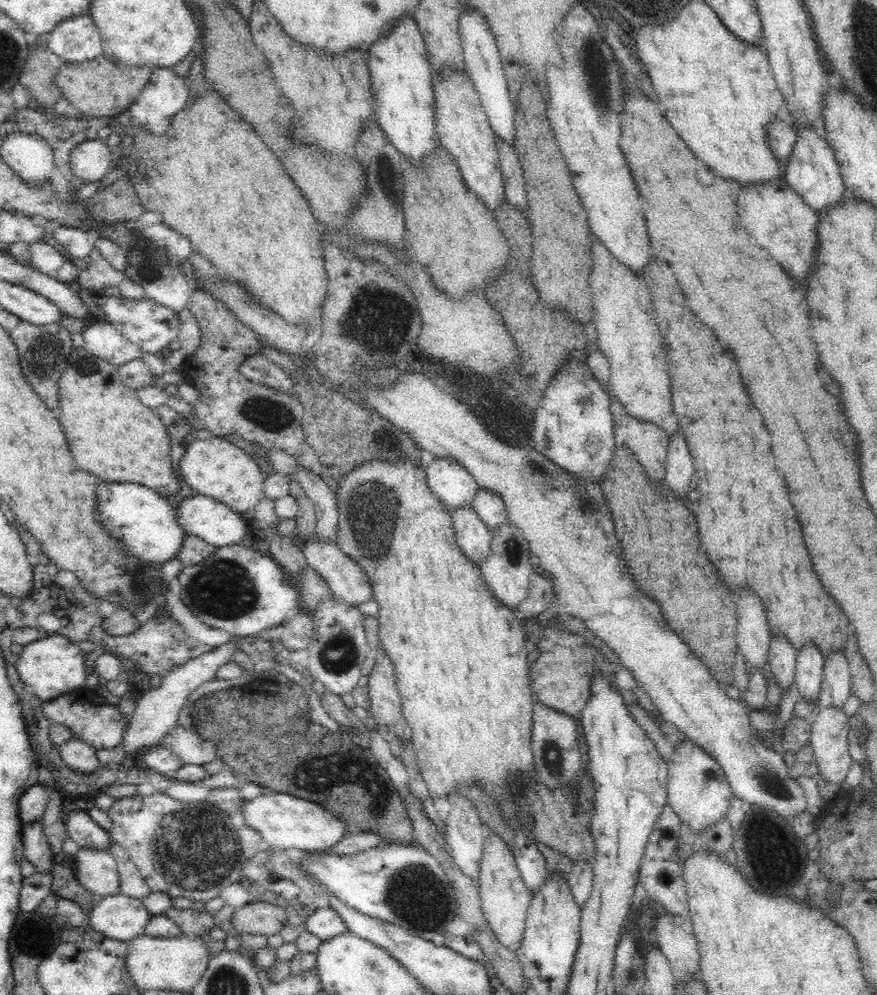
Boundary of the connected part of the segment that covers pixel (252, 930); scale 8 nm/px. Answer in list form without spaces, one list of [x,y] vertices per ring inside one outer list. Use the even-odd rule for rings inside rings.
[[[253,901],[234,910],[232,927],[238,934],[260,934],[268,938],[279,934],[287,925],[287,913],[289,910],[268,901]]]

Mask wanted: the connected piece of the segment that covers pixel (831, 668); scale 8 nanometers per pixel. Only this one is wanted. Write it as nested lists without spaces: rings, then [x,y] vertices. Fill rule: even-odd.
[[[844,649],[830,651],[825,656],[823,665],[818,706],[820,708],[834,706],[842,709],[851,686],[846,651]]]

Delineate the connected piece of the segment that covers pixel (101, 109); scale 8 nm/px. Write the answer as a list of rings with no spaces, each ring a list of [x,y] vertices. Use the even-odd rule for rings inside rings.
[[[101,55],[90,62],[66,62],[59,68],[54,79],[61,94],[70,104],[72,103],[80,117],[97,118],[104,121],[128,110],[140,96],[150,77],[151,68],[148,66],[130,67],[110,62],[108,58]]]

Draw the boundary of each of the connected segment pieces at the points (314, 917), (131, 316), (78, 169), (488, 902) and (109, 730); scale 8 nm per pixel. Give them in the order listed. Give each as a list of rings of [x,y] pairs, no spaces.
[[[316,908],[310,916],[302,918],[301,929],[312,932],[323,941],[346,933],[346,923],[332,908]]]
[[[100,292],[93,294],[92,301],[104,312],[106,320],[112,323],[116,330],[124,335],[126,340],[135,344],[142,352],[159,355],[167,350],[170,342],[178,339],[180,332],[178,313],[158,304],[158,302],[153,301],[151,298],[128,299],[123,296],[106,296]]]
[[[88,139],[77,144],[70,154],[70,166],[75,178],[85,178],[88,181],[99,181],[116,162],[114,150],[106,141]]]
[[[485,828],[483,853],[479,866],[479,899],[484,918],[499,942],[516,952],[522,944],[530,891],[524,885],[512,849],[492,828]]]
[[[90,687],[67,692],[51,701],[42,702],[42,711],[51,723],[64,724],[70,729],[74,740],[82,740],[94,749],[112,749],[121,744],[123,733],[129,726],[117,705],[108,703],[104,697],[92,694]]]

